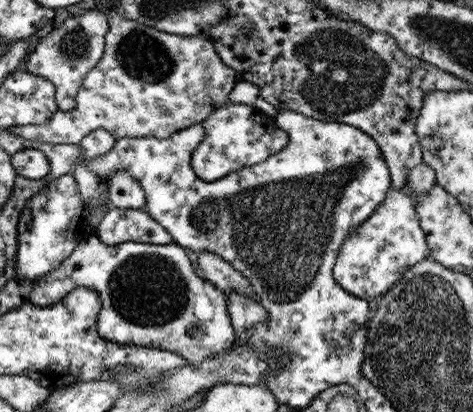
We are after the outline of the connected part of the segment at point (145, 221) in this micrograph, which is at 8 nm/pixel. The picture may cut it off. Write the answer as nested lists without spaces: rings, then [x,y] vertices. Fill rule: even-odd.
[[[113,206],[105,213],[94,234],[107,245],[130,241],[155,245],[174,243],[173,235],[155,221],[150,213],[141,209],[121,209]]]

